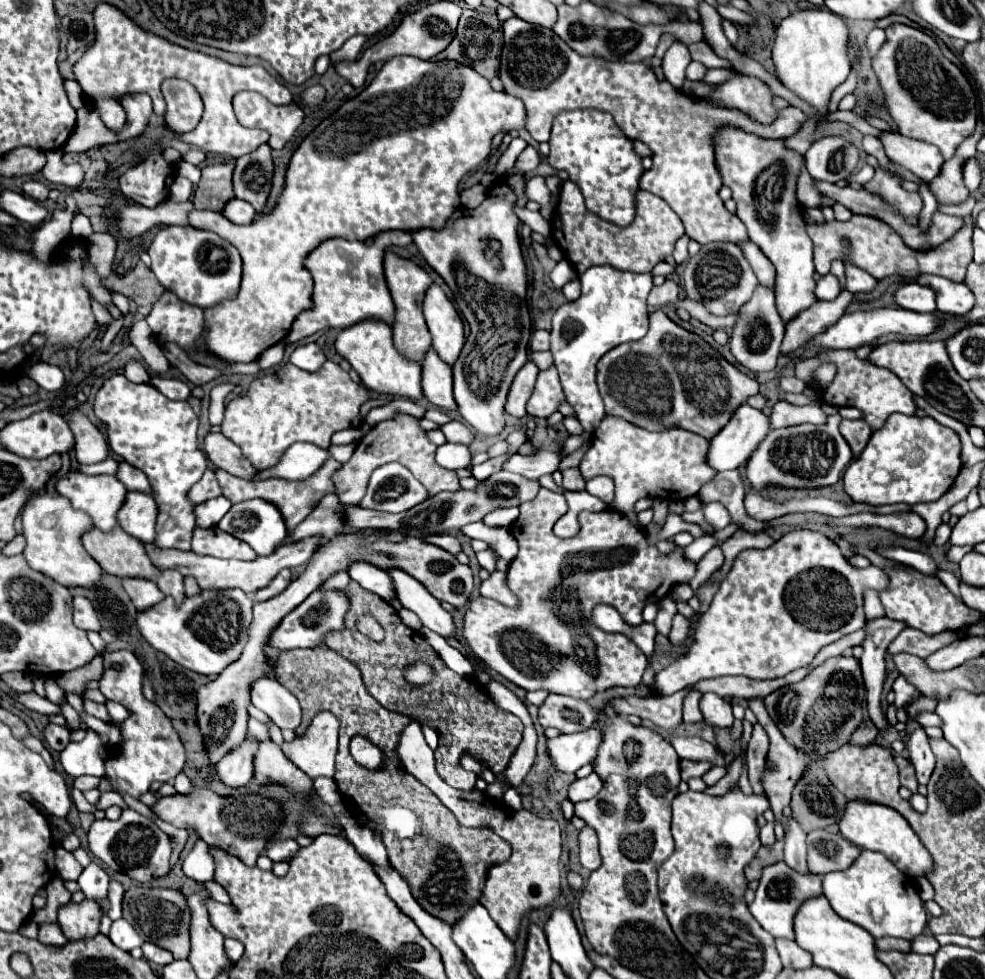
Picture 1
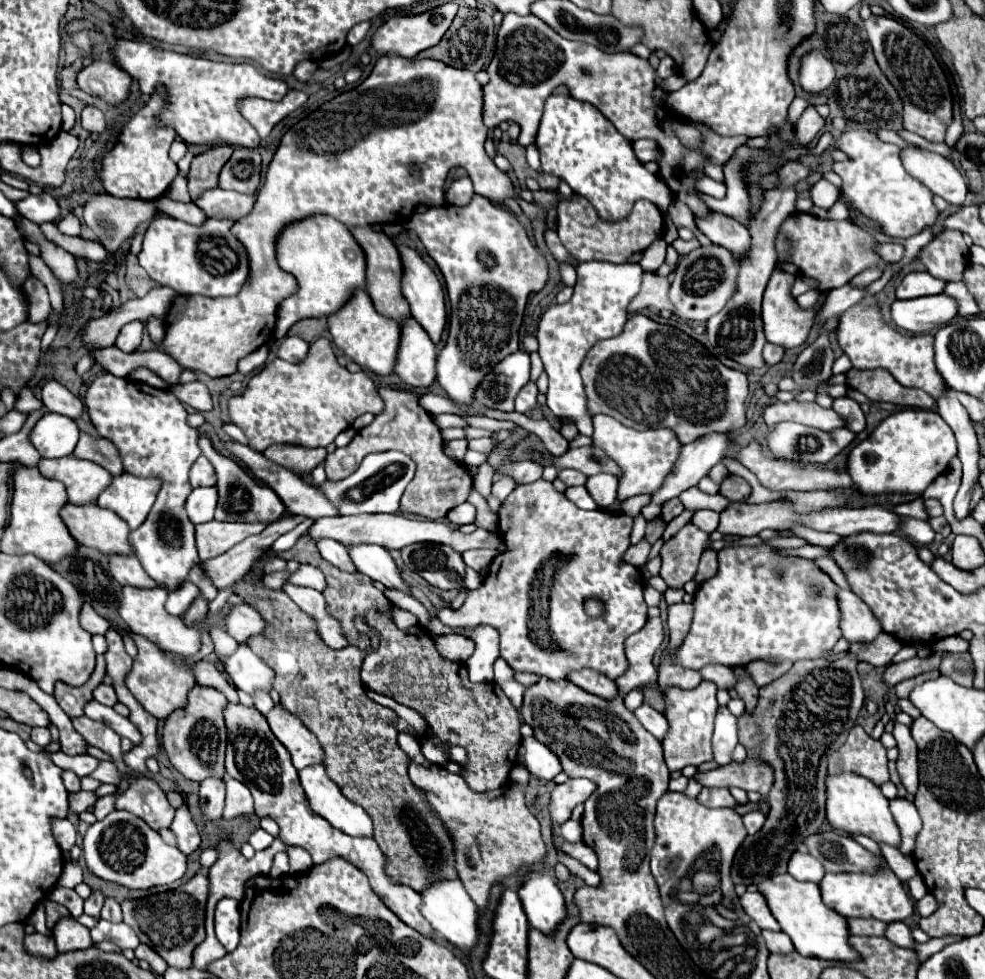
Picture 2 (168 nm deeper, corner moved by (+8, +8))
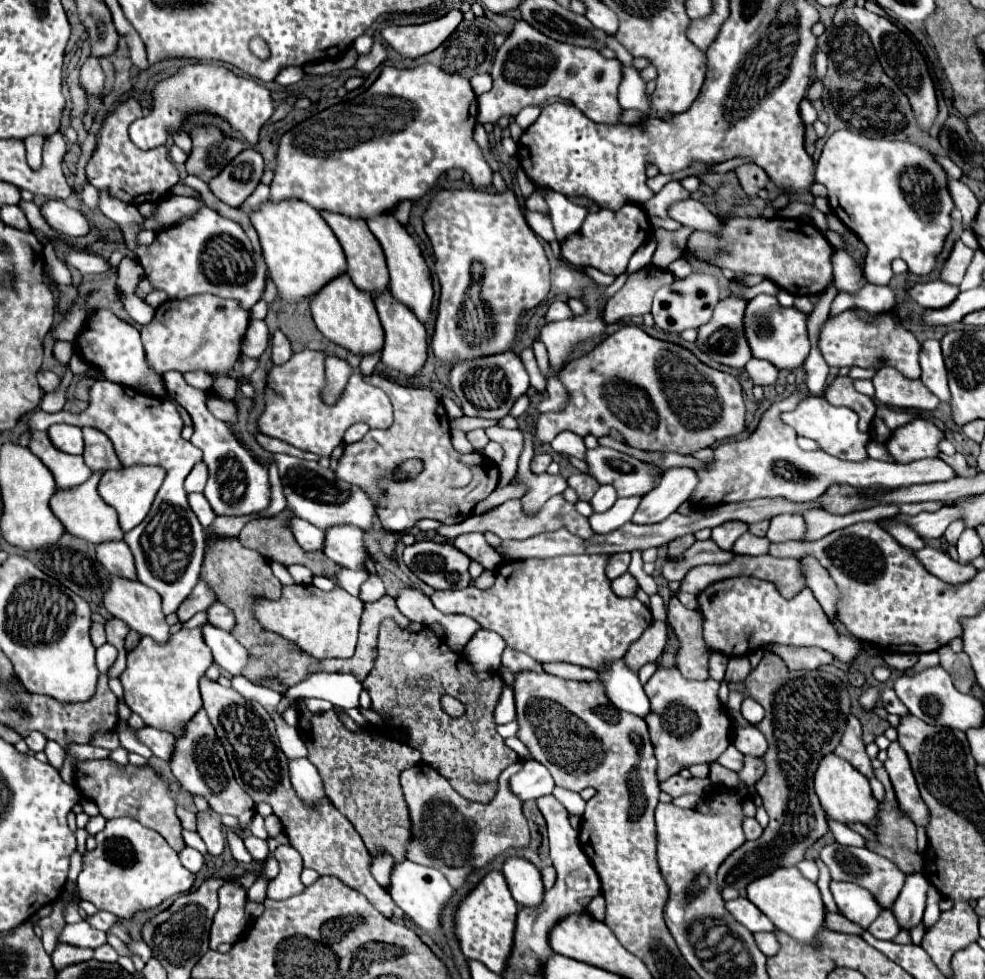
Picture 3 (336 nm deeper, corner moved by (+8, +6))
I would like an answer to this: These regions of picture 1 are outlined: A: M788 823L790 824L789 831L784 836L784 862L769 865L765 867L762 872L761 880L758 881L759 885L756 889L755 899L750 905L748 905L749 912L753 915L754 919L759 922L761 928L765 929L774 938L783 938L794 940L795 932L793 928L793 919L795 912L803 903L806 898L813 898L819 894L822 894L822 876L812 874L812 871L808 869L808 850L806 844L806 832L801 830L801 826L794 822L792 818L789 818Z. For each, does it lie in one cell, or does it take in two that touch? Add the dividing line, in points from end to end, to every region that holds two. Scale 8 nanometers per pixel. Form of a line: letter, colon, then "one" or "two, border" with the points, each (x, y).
A: two, border (784, 863), (802, 874), (811, 874)

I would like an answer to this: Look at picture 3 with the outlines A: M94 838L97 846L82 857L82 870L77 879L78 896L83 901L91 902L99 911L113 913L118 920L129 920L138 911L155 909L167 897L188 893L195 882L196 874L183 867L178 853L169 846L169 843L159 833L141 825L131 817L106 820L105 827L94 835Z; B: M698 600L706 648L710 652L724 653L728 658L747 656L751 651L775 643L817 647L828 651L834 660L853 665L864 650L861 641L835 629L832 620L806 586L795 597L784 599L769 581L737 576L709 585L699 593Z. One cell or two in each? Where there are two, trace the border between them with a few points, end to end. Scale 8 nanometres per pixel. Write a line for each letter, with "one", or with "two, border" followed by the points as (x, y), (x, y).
A: one
B: one

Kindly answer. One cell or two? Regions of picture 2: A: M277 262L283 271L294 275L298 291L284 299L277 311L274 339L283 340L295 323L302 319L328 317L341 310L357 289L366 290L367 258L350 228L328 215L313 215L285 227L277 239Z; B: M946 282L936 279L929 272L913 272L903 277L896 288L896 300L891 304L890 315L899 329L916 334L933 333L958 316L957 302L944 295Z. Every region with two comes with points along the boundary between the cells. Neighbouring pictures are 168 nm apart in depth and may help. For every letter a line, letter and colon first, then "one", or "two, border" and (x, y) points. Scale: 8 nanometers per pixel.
A: one
B: two, border (942, 293), (908, 299), (896, 299)

